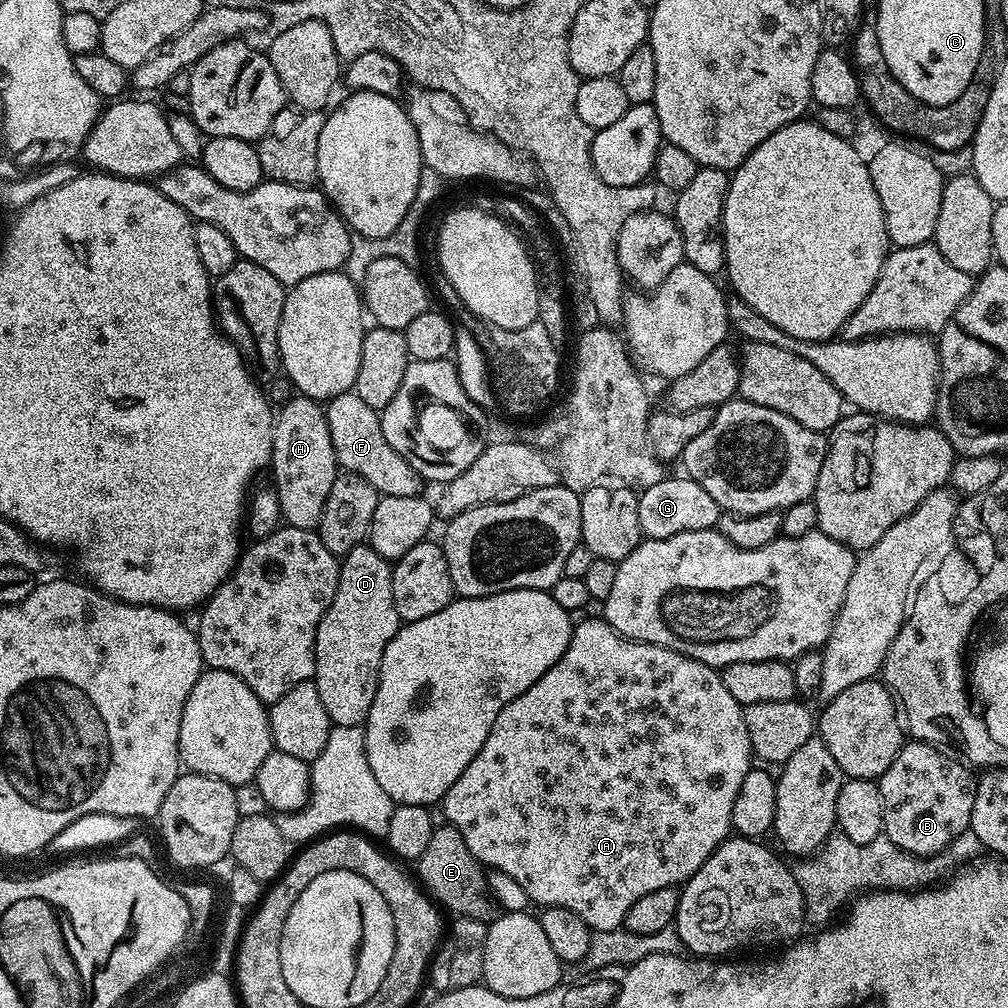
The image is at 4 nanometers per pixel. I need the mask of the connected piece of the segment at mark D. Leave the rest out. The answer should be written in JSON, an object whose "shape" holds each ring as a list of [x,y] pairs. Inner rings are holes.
{"shape":[[[367,543],[351,548],[340,566],[340,585],[334,594],[334,602],[326,610],[322,622],[318,622],[314,683],[322,698],[322,706],[326,706],[326,714],[335,726],[358,728],[370,717],[370,706],[378,690],[382,654],[390,638],[394,638],[394,634],[402,626],[400,615],[394,606],[392,570],[393,565]]]}

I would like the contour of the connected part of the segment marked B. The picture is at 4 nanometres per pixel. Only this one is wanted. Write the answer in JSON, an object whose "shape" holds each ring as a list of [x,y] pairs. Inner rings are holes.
{"shape":[[[919,742],[905,743],[900,752],[890,762],[888,769],[878,777],[882,806],[884,807],[883,835],[902,850],[915,856],[929,857],[943,850],[956,836],[962,835],[972,823],[974,794],[977,781],[956,760],[951,760],[935,744]]]}

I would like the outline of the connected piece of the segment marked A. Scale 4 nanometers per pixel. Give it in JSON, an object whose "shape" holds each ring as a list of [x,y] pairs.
{"shape":[[[584,618],[581,621],[581,624],[579,621],[573,627],[572,637],[562,654],[562,658],[558,658],[558,662],[554,662],[554,666],[550,666],[550,670],[546,670],[546,674],[542,674],[542,678],[538,678],[538,682],[534,682],[534,686],[530,686],[530,690],[518,694],[518,698],[514,698],[509,704],[502,706],[498,718],[494,718],[494,726],[490,726],[490,734],[486,734],[486,742],[482,742],[482,750],[478,750],[478,754],[474,754],[474,762],[470,762],[470,766],[466,766],[466,770],[462,770],[458,782],[454,782],[454,786],[450,786],[450,790],[444,796],[442,801],[442,807],[444,807],[443,819],[447,823],[453,824],[458,830],[458,834],[462,834],[462,838],[466,838],[466,846],[470,846],[470,854],[474,854],[476,860],[489,869],[497,868],[502,875],[509,876],[534,903],[540,904],[539,906],[544,908],[574,910],[574,914],[578,914],[578,918],[585,920],[596,932],[609,932],[623,925],[626,910],[630,910],[630,906],[634,906],[634,902],[638,902],[638,898],[643,898],[645,894],[650,894],[653,890],[683,885],[684,881],[690,879],[700,869],[702,862],[706,862],[706,858],[710,858],[710,854],[714,854],[716,847],[723,840],[729,839],[730,833],[733,831],[734,798],[738,798],[738,789],[742,787],[742,778],[746,778],[746,774],[754,767],[754,753],[750,734],[746,730],[744,708],[730,694],[730,690],[726,690],[726,682],[722,682],[720,672],[717,669],[710,667],[709,664],[698,662],[686,654],[678,654],[666,646],[628,640],[624,636],[619,636],[604,619]]]}

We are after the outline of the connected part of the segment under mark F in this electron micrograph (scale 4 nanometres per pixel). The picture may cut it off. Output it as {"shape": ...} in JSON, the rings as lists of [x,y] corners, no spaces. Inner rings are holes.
{"shape":[[[350,391],[327,401],[326,411],[336,462],[343,471],[366,478],[366,482],[370,482],[370,486],[374,486],[380,496],[421,495],[422,478],[412,469],[408,457],[398,454],[398,450],[394,450],[394,446],[386,442],[377,409],[366,406],[366,402],[362,402],[355,391]]]}

